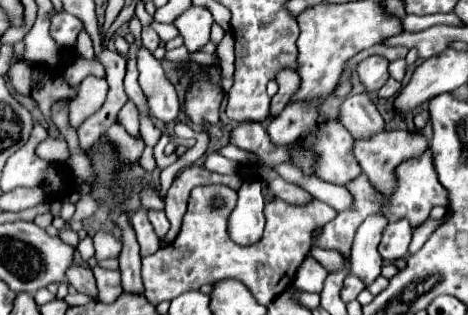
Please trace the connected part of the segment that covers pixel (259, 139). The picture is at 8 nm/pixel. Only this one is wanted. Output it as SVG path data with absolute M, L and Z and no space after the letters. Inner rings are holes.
M240 123L230 133L230 143L244 149L244 151L256 153L262 159L264 167L274 167L276 163L288 161L286 149L292 147L292 145L288 145L288 147L272 145L262 123Z

